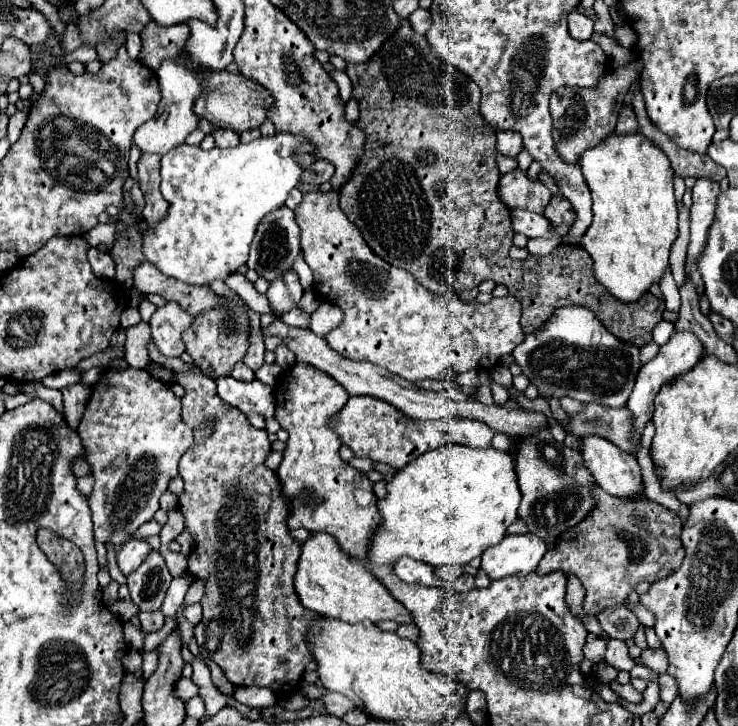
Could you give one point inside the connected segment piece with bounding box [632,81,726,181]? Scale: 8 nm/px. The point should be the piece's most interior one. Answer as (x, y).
(686, 164)

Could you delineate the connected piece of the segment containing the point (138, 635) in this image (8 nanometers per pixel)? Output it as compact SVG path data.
M126 621L124 629L122 629L122 635L124 635L124 641L128 643L130 649L142 651L142 647L144 647L144 633L136 625L132 625L130 621Z

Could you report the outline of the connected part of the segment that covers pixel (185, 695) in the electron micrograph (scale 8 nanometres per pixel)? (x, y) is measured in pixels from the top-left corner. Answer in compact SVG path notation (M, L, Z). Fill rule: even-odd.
M182 677L182 679L178 679L176 683L174 683L174 695L180 699L180 701L188 701L188 699L192 699L192 697L196 697L196 691L198 691L198 687L190 681L190 679L186 679L186 677Z

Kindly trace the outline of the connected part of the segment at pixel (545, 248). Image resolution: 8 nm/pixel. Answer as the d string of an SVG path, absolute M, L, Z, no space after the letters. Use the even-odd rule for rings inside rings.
M538 237L538 239L528 239L526 249L528 249L530 255L548 255L548 253L552 253L558 245L560 245L560 241L550 241L550 239Z

